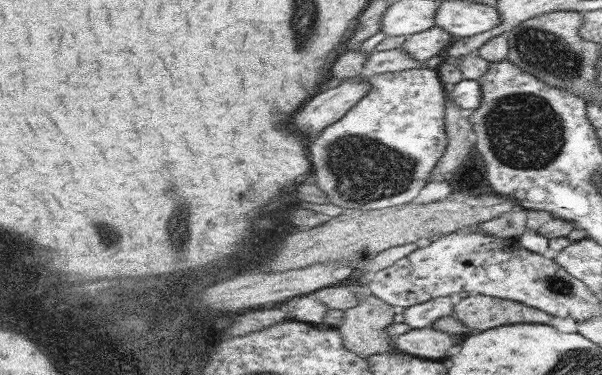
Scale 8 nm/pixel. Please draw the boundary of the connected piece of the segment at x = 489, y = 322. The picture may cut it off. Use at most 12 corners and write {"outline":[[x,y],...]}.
{"outline":[[469,296],[454,308],[467,327],[547,323],[551,315],[521,303]]}

